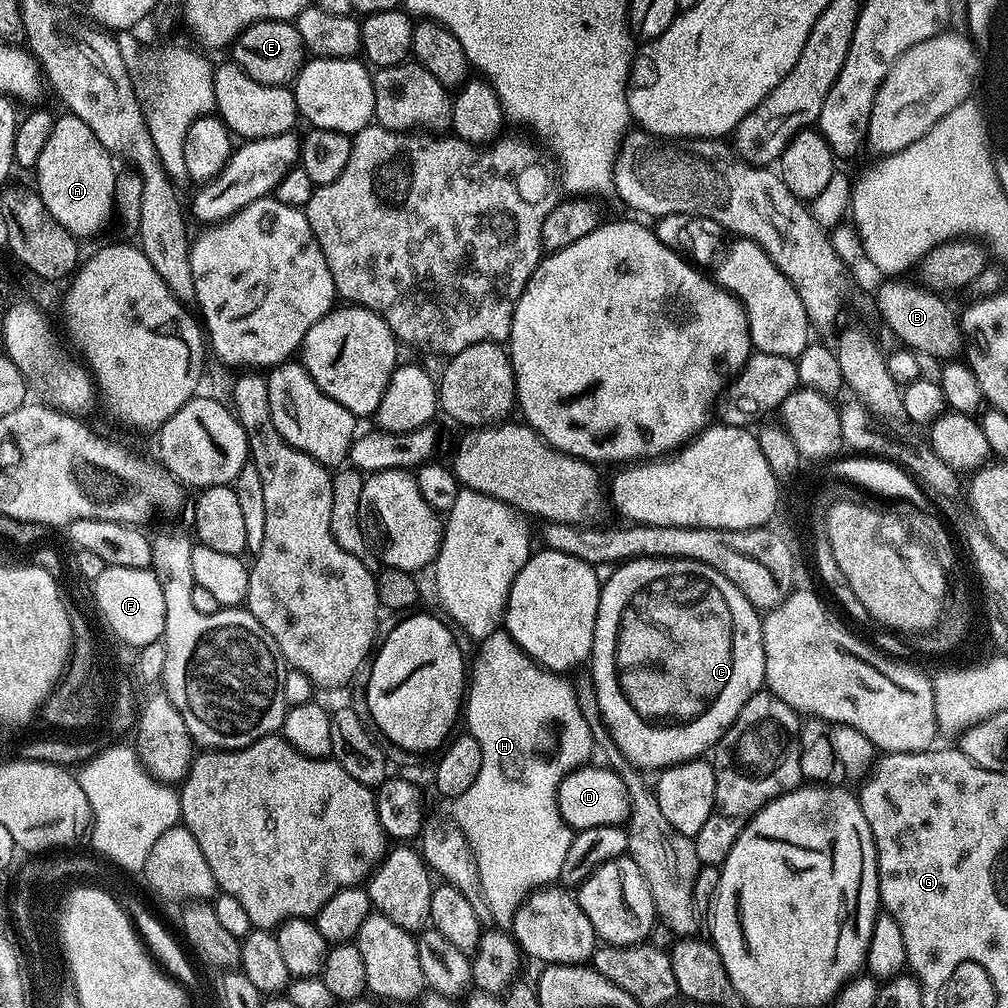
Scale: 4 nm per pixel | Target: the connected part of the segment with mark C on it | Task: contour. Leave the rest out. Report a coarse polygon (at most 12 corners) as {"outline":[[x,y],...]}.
{"outline":[[709,564],[600,590],[600,716],[640,770],[703,757],[765,687],[761,613]]}

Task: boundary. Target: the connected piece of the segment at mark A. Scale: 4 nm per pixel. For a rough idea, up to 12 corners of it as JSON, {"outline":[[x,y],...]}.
{"outline":[[56,116],[36,163],[46,210],[83,238],[113,219],[118,164]]}

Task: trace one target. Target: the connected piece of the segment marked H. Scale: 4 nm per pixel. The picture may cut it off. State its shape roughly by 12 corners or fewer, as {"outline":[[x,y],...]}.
{"outline":[[479,641],[454,800],[492,924],[559,881],[556,795],[594,753],[576,689]]}

